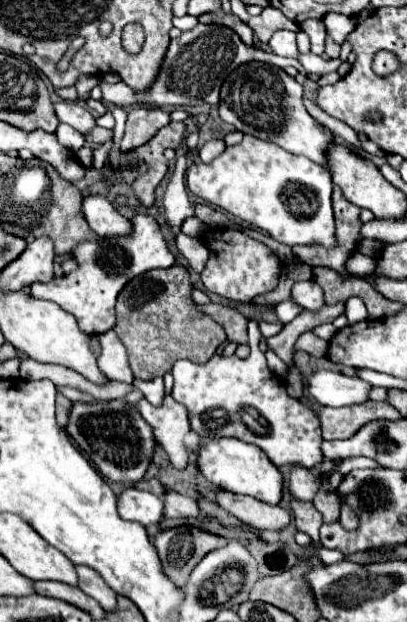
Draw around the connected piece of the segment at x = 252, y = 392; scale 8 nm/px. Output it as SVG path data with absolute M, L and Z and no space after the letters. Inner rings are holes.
M250 320L247 332L251 352L250 357L246 359L240 359L236 355L228 355L228 357L214 355L206 365L198 365L192 361L176 361L172 367L172 375L174 375L172 397L188 407L192 431L196 431L200 437L214 437L214 439L238 437L246 443L260 447L274 465L304 465L308 469L320 465L324 457L320 451L322 435L320 435L320 421L316 413L304 403L288 397L284 383L278 381L274 373L270 373L266 365L266 357L259 347L262 334L258 321Z

